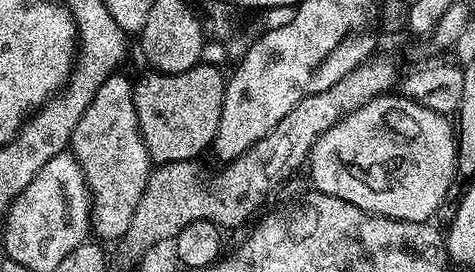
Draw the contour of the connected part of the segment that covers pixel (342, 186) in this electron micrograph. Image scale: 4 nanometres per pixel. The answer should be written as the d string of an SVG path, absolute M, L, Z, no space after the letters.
M385 94L374 98L370 102L366 102L366 106L354 110L354 114L342 118L342 122L338 122L326 134L322 134L322 138L318 138L318 142L312 148L310 157L313 189L327 196L342 198L342 202L350 202L354 206L358 206L362 211L370 212L374 216L385 216L386 218L405 220L406 222L431 221L433 219L432 215L443 206L444 199L447 198L448 191L452 188L452 179L457 179L458 176L456 170L456 136L454 135L453 125L451 128L448 123L450 123L449 117L439 116L434 110L426 110L421 104L416 104L398 94Z

